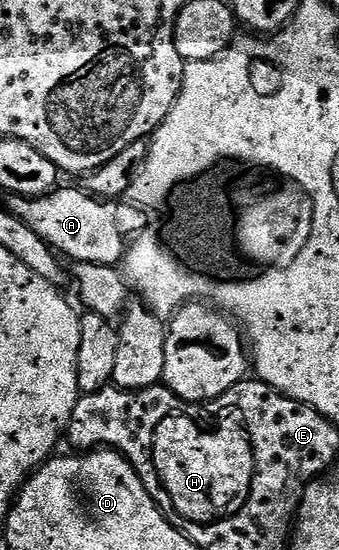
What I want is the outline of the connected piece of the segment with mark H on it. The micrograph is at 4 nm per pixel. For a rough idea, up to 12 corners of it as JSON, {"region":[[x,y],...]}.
{"region":[[185,413],[157,427],[159,480],[185,519],[231,517],[251,497],[240,428]]}

